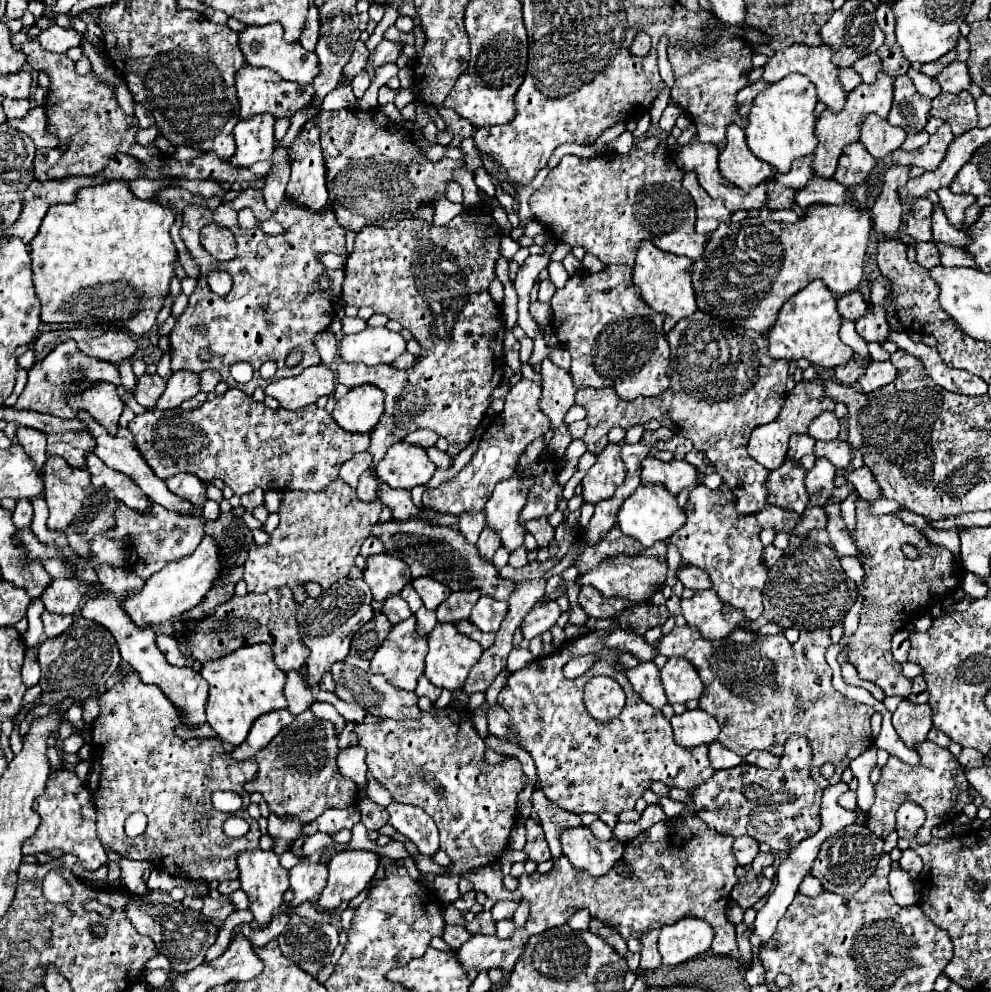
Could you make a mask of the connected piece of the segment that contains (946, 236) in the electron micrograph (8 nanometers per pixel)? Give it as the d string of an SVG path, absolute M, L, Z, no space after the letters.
M940 204L934 206L934 222L932 222L932 232L934 232L934 242L942 242L960 250L966 250L970 244L970 236L964 234L964 230L956 230L948 218L944 216Z

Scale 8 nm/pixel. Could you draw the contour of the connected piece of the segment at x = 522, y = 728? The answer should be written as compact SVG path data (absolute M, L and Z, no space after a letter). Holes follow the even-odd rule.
M594 630L574 642L568 642L566 646L562 646L562 650L552 652L544 658L534 660L530 666L512 672L508 678L508 684L502 688L502 692L498 694L498 704L512 716L512 728L518 732L522 746L526 748L526 752L532 754L536 770L538 770L538 780L540 780L540 790L546 794L548 800L552 800L554 804L558 804L560 808L568 810L568 812L622 812L622 810L630 810L634 808L636 800L644 794L646 788L650 788L650 780L660 780L666 786L676 786L676 788L684 788L684 790L692 790L696 786L700 786L702 782L710 780L714 774L714 768L708 762L708 746L696 746L696 748L682 748L674 742L674 734L672 734L672 726L670 722L662 716L660 710L654 710L652 706L648 706L630 686L628 678L626 678L626 670L634 668L638 664L638 660L626 652L618 652L618 650L608 650L600 638L604 634L608 634L610 630ZM588 652L596 652L598 654L598 662L586 670L582 676L574 678L574 680L566 680L562 674L562 666L578 656L578 654L588 654ZM592 676L610 676L614 678L624 694L626 694L626 706L620 712L620 716L616 716L610 722L596 722L592 716L588 716L588 712L582 708L582 690L584 684L592 678Z

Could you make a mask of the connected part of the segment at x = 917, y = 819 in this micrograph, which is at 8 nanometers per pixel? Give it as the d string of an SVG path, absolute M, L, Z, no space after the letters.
M904 802L896 812L896 830L902 838L906 838L910 844L916 844L914 832L924 824L924 810L916 802Z

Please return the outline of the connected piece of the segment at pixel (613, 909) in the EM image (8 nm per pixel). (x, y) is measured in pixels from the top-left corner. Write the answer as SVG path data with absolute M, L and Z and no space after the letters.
M692 794L690 802L684 802L684 810L678 816L650 826L650 830L644 830L644 834L638 834L624 844L622 864L628 866L630 876L622 876L612 868L602 878L590 878L586 870L570 866L570 860L564 854L546 874L522 874L518 878L518 892L530 904L530 916L524 928L518 928L508 940L498 940L496 936L472 936L456 950L460 966L466 970L502 968L510 972L532 934L566 924L566 920L580 908L586 908L592 918L614 928L624 940L642 938L654 928L662 928L664 924L694 914L694 918L700 918L714 928L714 954L740 958L736 928L724 914L730 904L730 890L738 882L734 874L738 864L732 854L734 838L710 830L690 806L694 806Z

